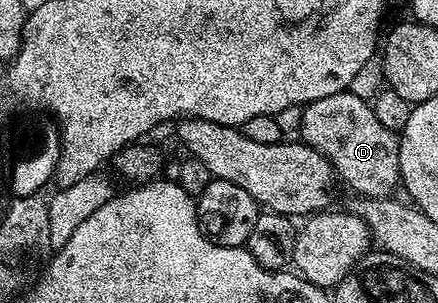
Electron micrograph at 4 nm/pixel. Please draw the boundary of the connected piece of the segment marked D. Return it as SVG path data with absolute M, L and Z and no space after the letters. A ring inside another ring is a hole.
M349 89L335 93L330 97L319 98L302 108L301 121L297 130L302 142L317 149L331 163L338 180L355 191L362 198L390 198L400 184L400 159L398 134L385 128L375 113L374 106L368 101L353 94Z

